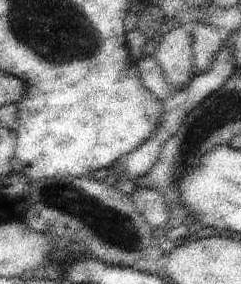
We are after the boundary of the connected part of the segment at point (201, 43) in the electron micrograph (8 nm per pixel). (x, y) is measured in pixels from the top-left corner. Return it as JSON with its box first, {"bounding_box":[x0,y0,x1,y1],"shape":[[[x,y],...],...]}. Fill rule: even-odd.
{"bounding_box":[192,22,224,75],"shape":[[[202,22],[192,30],[194,72],[196,75],[206,73],[210,64],[220,54],[222,46],[224,46],[221,34],[222,32],[218,28]]]}

